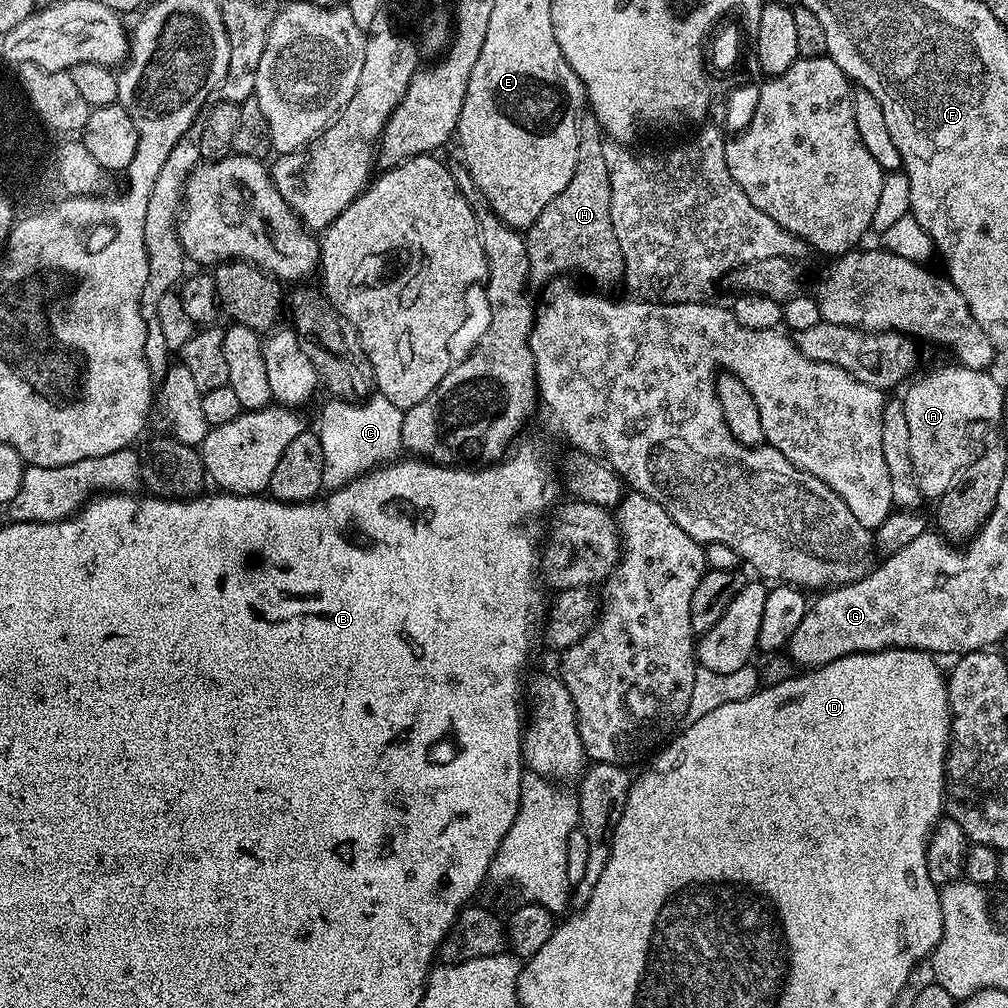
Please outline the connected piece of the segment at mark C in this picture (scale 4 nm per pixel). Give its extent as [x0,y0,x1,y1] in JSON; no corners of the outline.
[316,393,405,490]

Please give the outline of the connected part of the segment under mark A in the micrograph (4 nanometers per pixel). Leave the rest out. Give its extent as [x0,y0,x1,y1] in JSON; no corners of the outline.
[902,368,1004,498]

